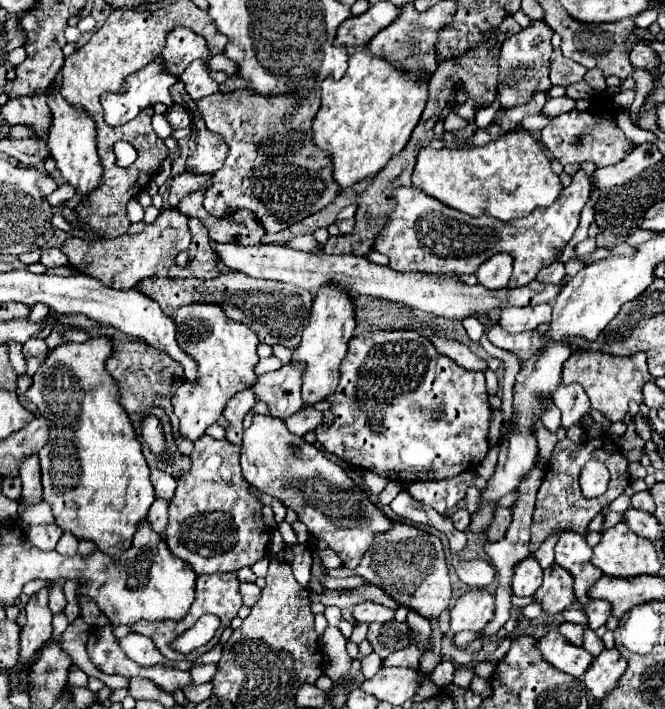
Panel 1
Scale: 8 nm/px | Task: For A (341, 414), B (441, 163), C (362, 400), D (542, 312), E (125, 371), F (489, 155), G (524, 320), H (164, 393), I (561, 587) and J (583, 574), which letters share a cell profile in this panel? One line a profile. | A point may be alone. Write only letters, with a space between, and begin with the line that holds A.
A C
B F
D G
E H
I
J

